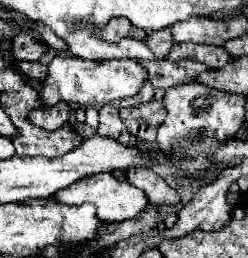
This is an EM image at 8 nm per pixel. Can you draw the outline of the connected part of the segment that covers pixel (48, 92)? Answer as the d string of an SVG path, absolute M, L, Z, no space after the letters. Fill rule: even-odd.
M76 56L52 58L48 64L48 76L42 80L40 100L44 106L54 106L58 102L82 104L82 106L104 106L112 100L122 100L126 96L134 96L142 82L146 80L146 72L134 60L106 60L106 62L90 62Z

